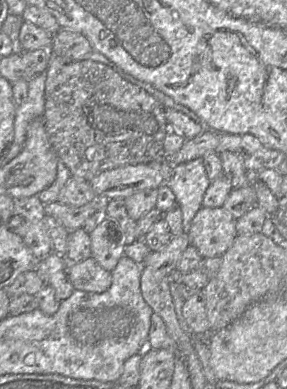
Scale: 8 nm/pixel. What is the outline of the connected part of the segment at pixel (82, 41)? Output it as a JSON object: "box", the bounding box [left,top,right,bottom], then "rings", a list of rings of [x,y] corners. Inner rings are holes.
{"box":[48,29,93,61],"rings":[[[60,29],[52,35],[52,43],[48,50],[64,61],[82,61],[89,58],[93,48],[82,34]]]}

